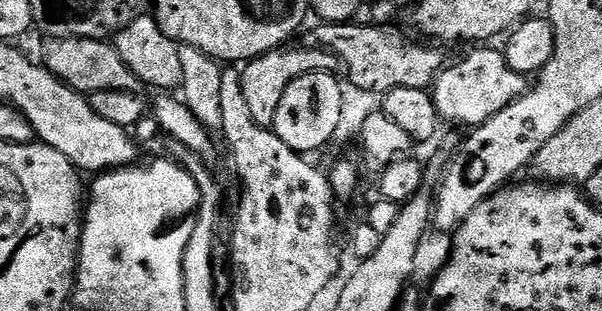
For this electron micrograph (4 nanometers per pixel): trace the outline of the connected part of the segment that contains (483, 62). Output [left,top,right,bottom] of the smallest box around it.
[430,46,529,129]

